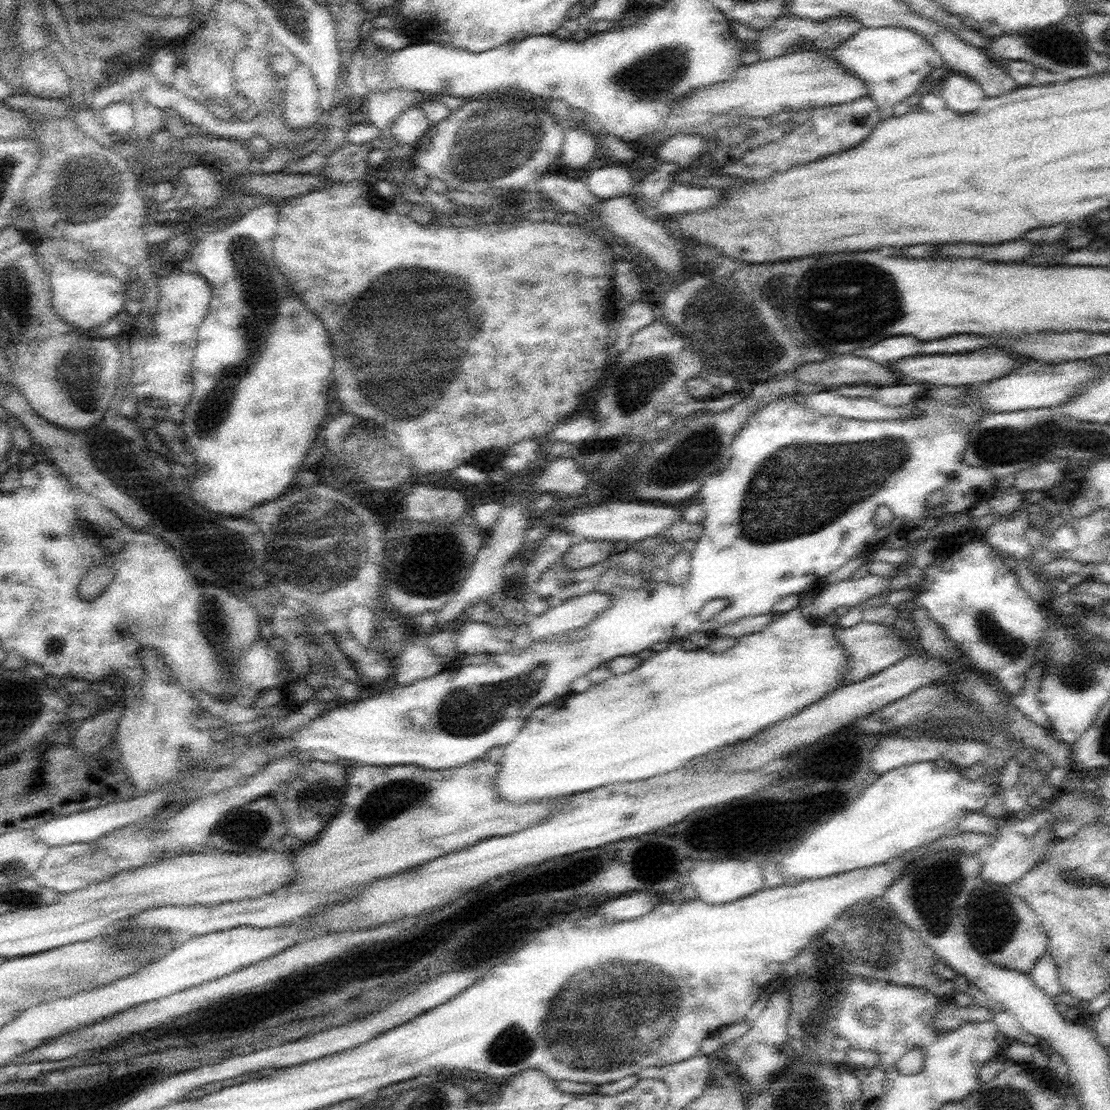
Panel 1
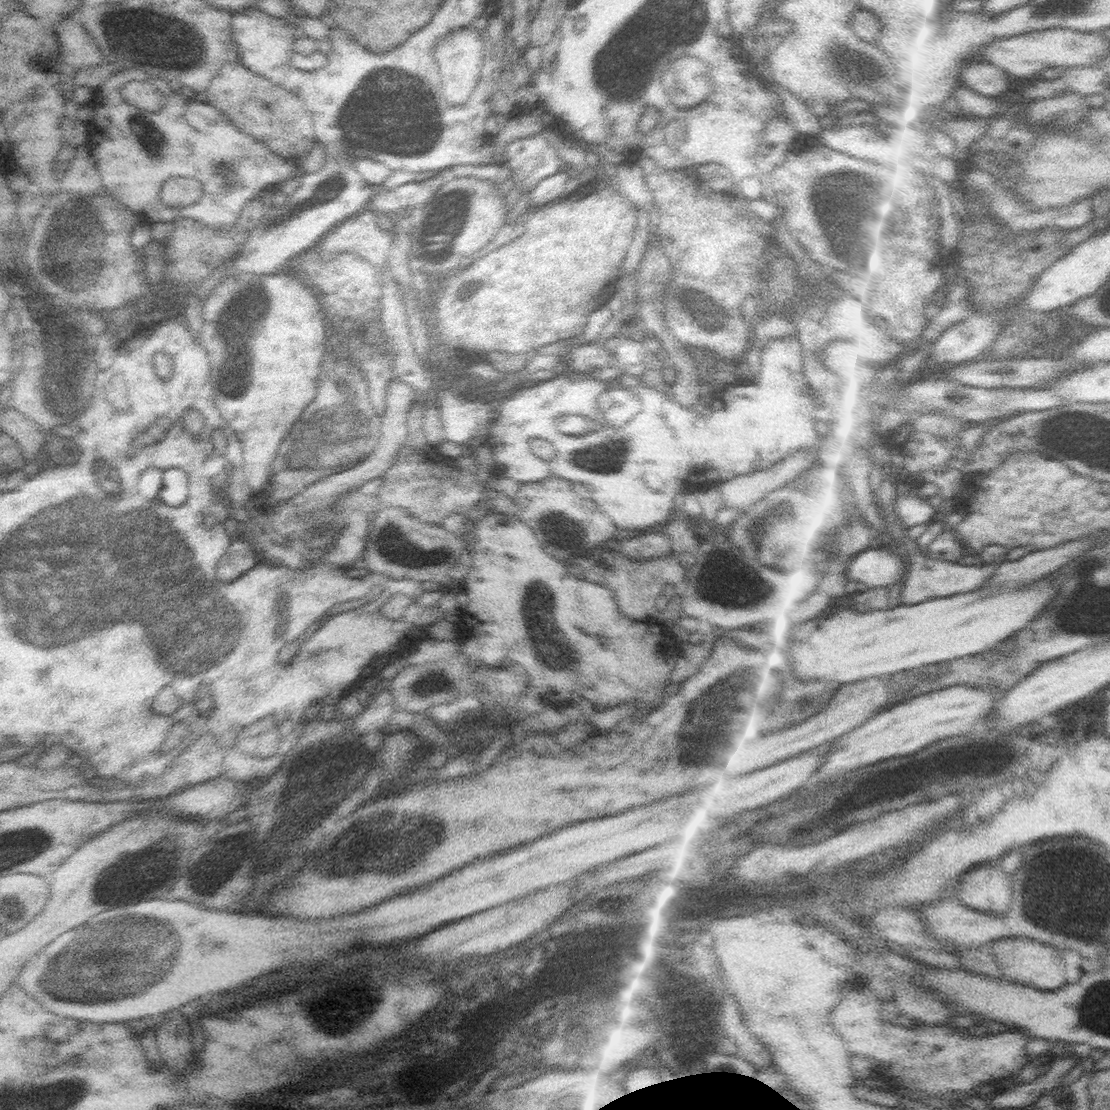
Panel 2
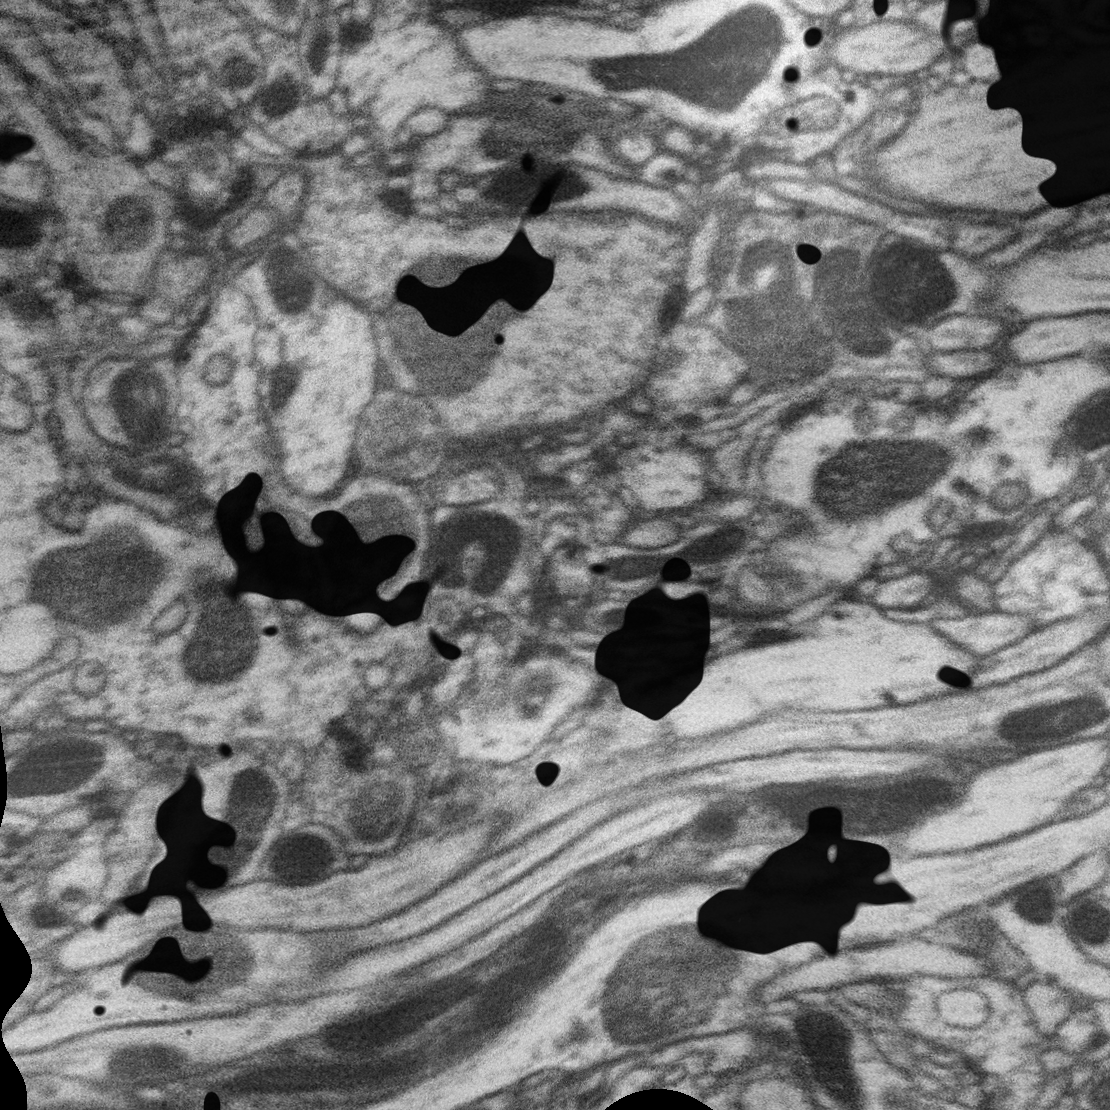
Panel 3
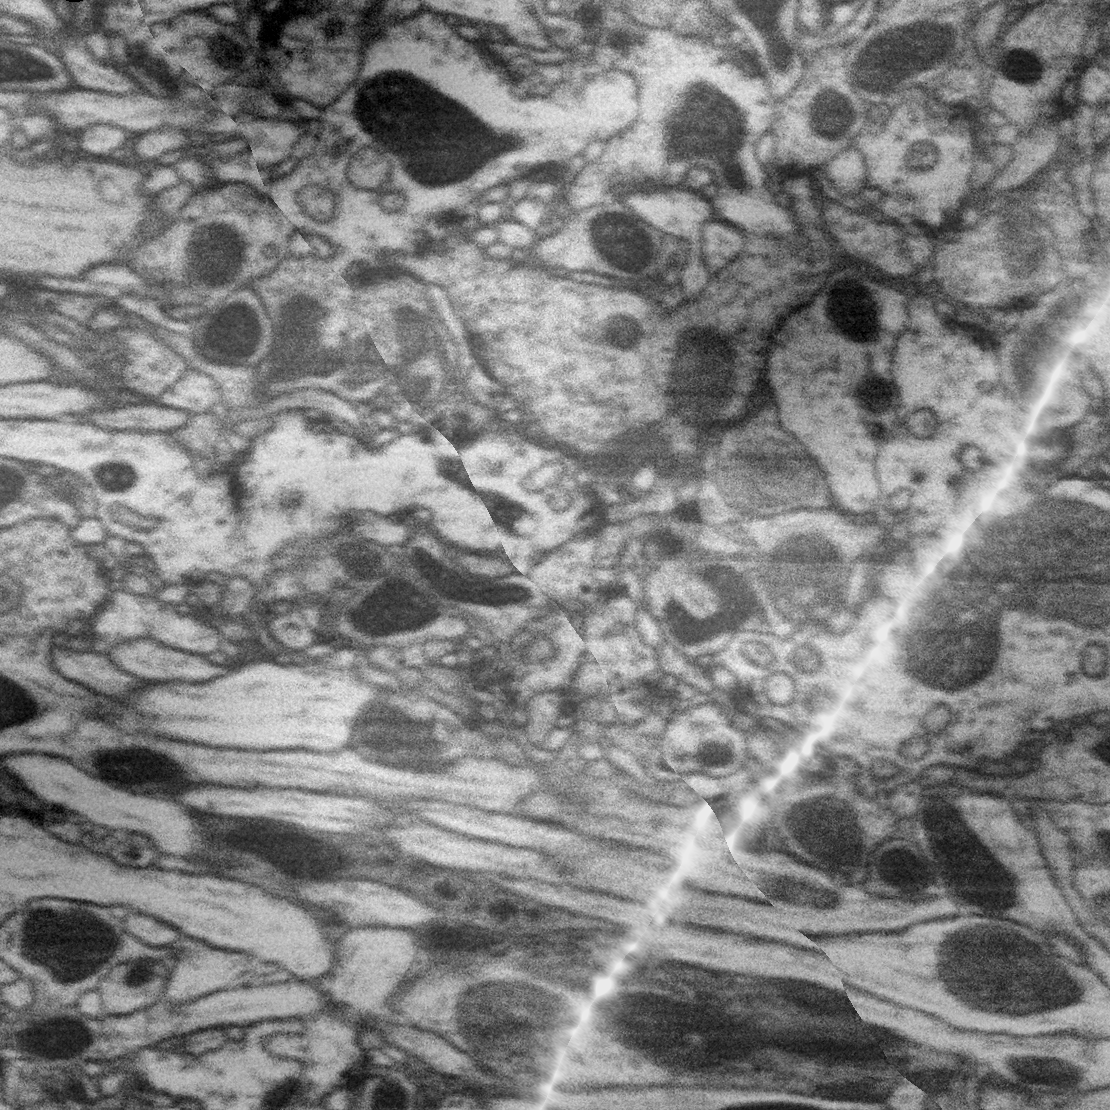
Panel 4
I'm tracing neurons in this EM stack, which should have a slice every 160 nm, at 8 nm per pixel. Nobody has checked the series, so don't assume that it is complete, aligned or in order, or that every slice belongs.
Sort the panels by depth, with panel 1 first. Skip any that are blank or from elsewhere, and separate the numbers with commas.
1, 3, 4, 2

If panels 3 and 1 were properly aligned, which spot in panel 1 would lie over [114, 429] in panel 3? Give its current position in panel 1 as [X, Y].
[44, 392]

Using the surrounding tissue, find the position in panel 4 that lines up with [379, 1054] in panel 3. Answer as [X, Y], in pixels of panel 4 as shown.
[828, 1031]

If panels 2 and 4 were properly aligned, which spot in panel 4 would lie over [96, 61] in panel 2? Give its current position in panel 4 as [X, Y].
[970, 70]

